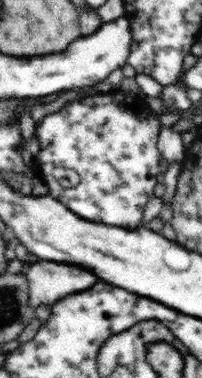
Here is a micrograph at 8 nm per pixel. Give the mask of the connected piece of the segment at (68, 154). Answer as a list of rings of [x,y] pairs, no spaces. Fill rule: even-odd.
[[[95,94],[93,96],[85,96],[80,98],[78,101],[73,101],[67,103],[59,111],[50,113],[46,115],[38,124],[35,125],[35,135],[40,142],[40,152],[38,153],[38,159],[35,162],[35,169],[37,175],[39,175],[48,186],[49,196],[54,200],[60,201],[65,207],[68,207],[69,211],[80,216],[82,219],[88,220],[94,223],[103,223],[104,225],[122,227],[127,229],[136,229],[142,225],[142,217],[144,216],[145,207],[140,207],[140,205],[146,206],[150,197],[154,197],[154,186],[161,181],[161,175],[163,173],[164,167],[160,163],[161,154],[157,149],[157,140],[160,134],[160,119],[154,110],[151,110],[149,106],[143,102],[134,102],[134,97],[132,95],[109,95],[109,94]],[[58,167],[63,167],[64,169],[72,169],[76,171],[80,182],[73,187],[63,187],[56,179],[54,175],[54,169]]]

